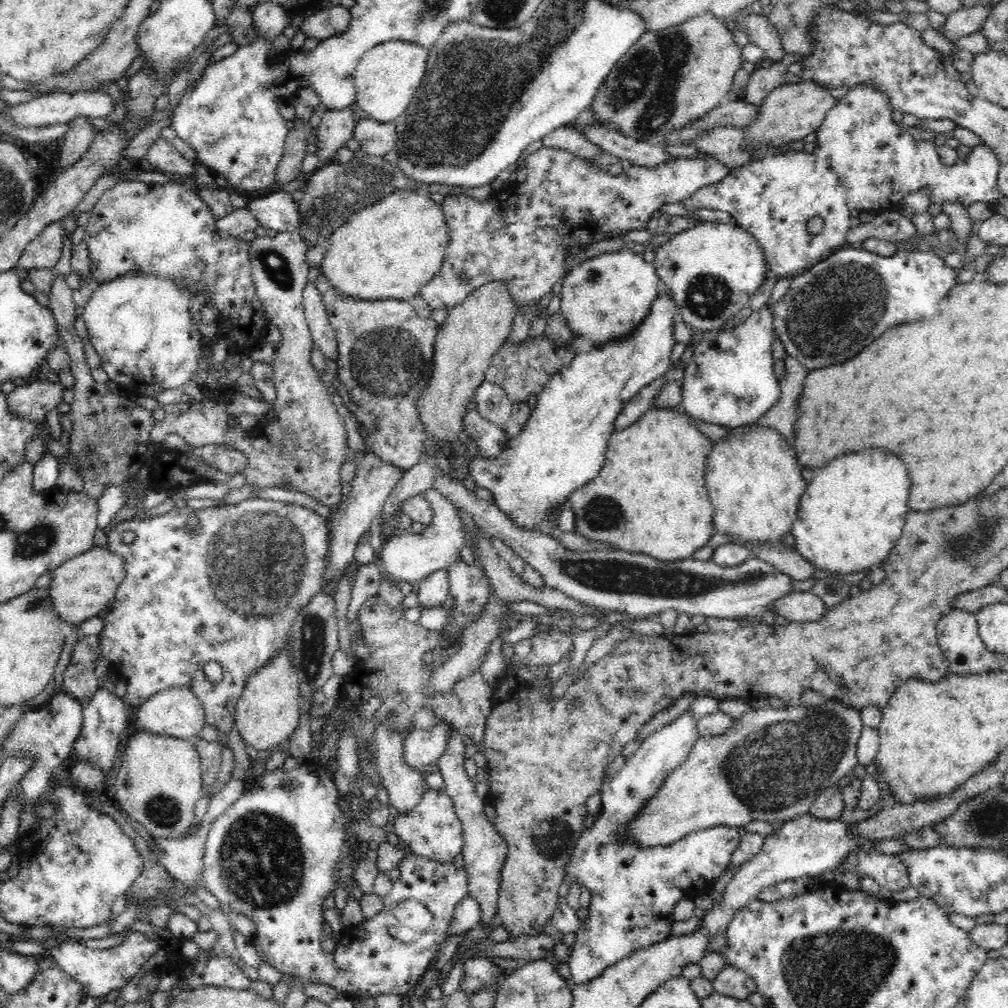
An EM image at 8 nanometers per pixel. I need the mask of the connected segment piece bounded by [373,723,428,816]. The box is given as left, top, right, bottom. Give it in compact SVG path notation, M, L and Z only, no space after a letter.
M380 723L375 730L375 767L383 780L382 786L389 794L389 804L398 811L398 816L405 815L416 808L422 795L428 789L425 783L425 775L422 770L410 768L403 757L403 744L406 735L398 732L388 723Z

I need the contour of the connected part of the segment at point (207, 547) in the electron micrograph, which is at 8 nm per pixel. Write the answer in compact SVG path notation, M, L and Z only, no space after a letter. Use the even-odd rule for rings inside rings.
M252 498L244 500L241 504L234 505L217 505L214 507L203 508L201 510L193 511L189 507L172 508L172 510L158 515L156 517L133 519L130 518L122 523L118 523L116 527L112 528L106 535L109 548L112 553L122 557L126 563L126 575L124 580L118 586L118 590L108 607L108 614L104 618L105 627L99 634L101 656L110 662L111 670L115 672L116 676L127 684L127 693L125 694L126 701L132 707L140 707L144 702L166 688L180 688L190 684L189 688L202 703L205 712L205 724L214 726L218 730L219 740L226 741L232 726L234 726L236 716L236 706L242 696L242 690L248 682L248 676L252 676L256 670L264 668L282 648L286 648L288 638L291 638L292 625L299 610L303 609L315 594L321 591L321 582L328 568L329 562L329 523L324 517L314 513L310 508L298 506L298 504L286 504L284 502L273 502L267 499ZM190 514L196 514L201 526L199 533L190 533L186 529L186 520ZM126 530L132 530L136 533L135 540L126 544L122 541L122 534ZM216 660L218 664L222 665L223 678L218 683L213 683L207 680L204 675L204 666L208 662Z

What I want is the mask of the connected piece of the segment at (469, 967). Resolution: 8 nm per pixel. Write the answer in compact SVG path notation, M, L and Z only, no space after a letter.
M476 957L464 961L464 978L459 990L468 994L480 992L493 986L501 969L496 962L484 957Z

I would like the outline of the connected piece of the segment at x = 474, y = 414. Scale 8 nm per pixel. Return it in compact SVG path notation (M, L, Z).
M473 400L468 404L463 431L474 439L482 456L498 458L508 448L508 435L503 428L480 416Z

